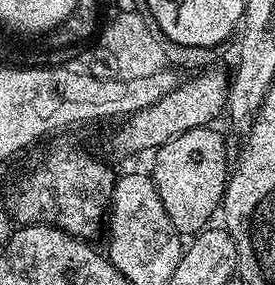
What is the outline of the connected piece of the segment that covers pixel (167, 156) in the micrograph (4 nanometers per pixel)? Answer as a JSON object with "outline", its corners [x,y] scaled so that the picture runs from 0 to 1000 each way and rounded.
{"outline":[[[749,446],[738,453],[698,453],[636,488],[611,495],[604,509],[582,509],[553,540],[556,593],[549,618],[564,656],[578,670],[578,698],[593,698],[593,726],[622,782],[662,825],[713,825],[764,786],[775,744],[800,737],[818,684],[818,646],[833,639],[840,604],[840,551],[818,526],[818,495],[785,467],[785,449]]]}

